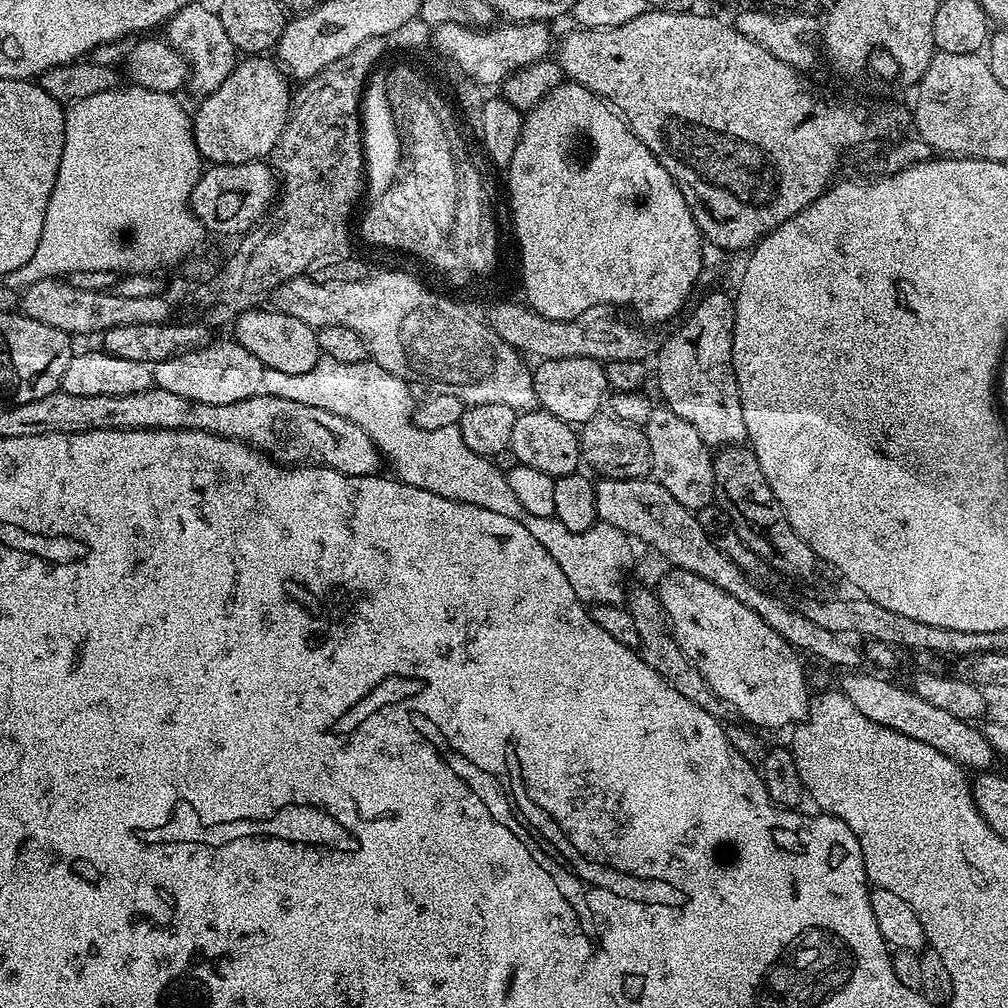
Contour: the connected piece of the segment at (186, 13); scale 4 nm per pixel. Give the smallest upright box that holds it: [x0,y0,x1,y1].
[166,2,238,98]

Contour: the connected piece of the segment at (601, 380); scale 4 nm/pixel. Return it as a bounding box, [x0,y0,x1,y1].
[532,357,610,426]

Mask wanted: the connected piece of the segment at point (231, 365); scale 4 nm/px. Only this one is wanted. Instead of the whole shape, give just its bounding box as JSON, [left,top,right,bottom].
[154,339,264,406]

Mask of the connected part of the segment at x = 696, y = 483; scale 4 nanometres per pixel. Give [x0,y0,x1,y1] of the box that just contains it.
[642,406,717,510]

